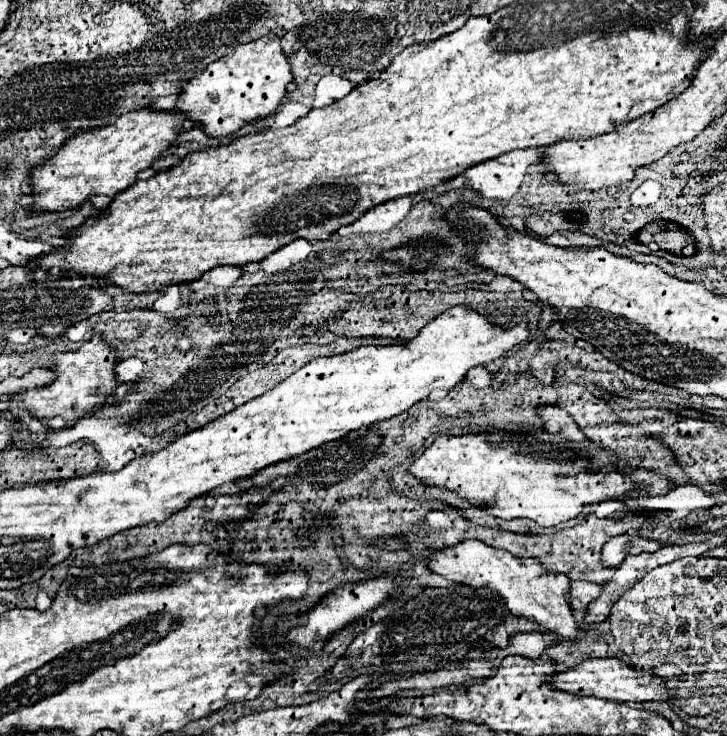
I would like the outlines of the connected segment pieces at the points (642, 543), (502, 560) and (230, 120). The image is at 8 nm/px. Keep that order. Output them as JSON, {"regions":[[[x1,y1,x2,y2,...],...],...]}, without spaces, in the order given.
{"regions":[[[621,534,603,546,603,562,611,564,613,568,623,562,627,554,639,554,639,552,657,552,663,546,661,540,651,540,645,536,631,536,631,534]],[[465,540,453,548,433,552,429,556,429,568,453,582,463,582,469,586,487,586,507,600,507,608,515,616,535,620,543,630,553,632,565,640,575,642,579,638,579,624,569,606,571,582,565,574,547,572,537,558,517,558,505,550,491,548,479,540]],[[275,34,237,46,231,54,211,62,199,76,189,80,181,90,175,110,187,112,189,120,201,124,211,136,229,136,241,126,265,118,277,110,287,96,287,84,293,82,291,62,281,50]]]}

